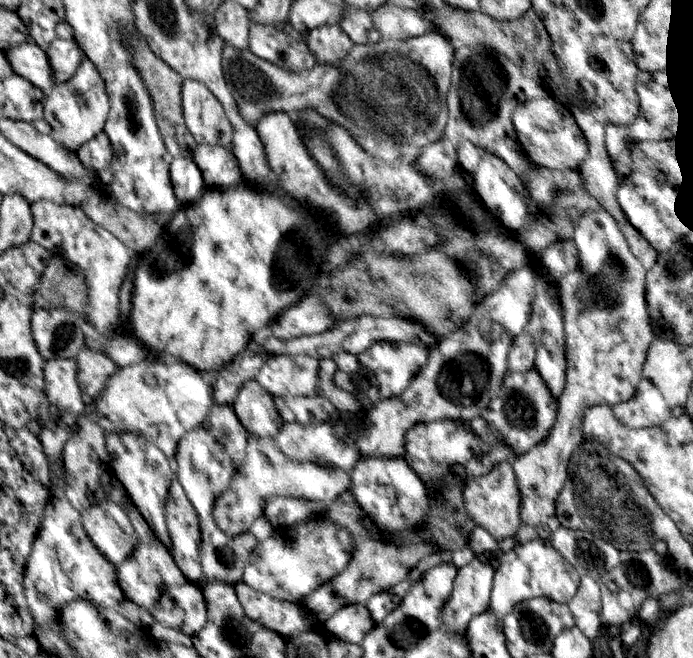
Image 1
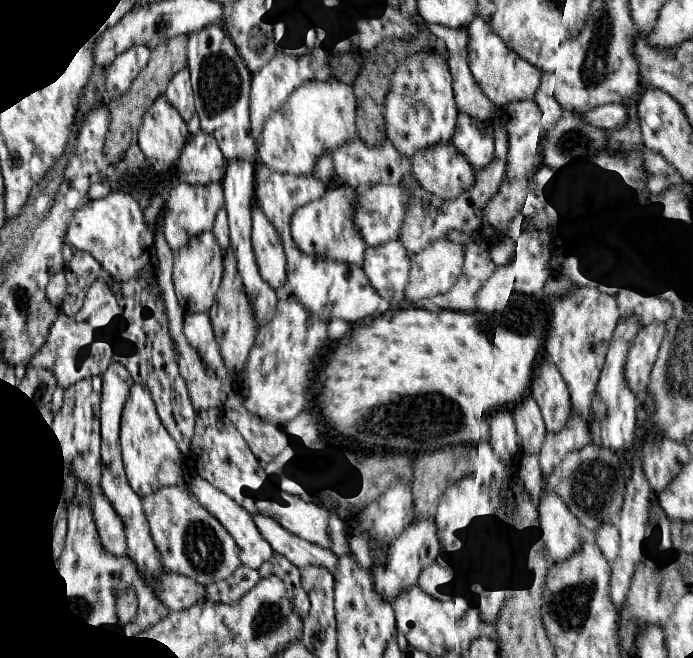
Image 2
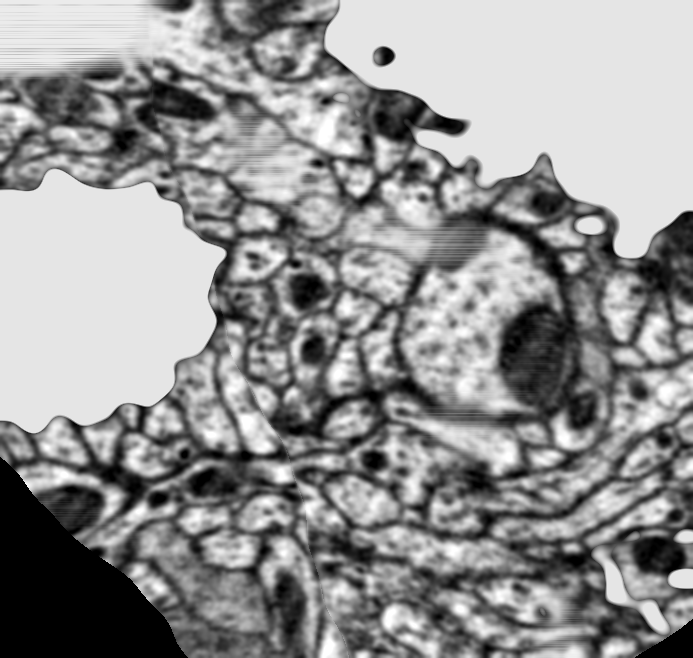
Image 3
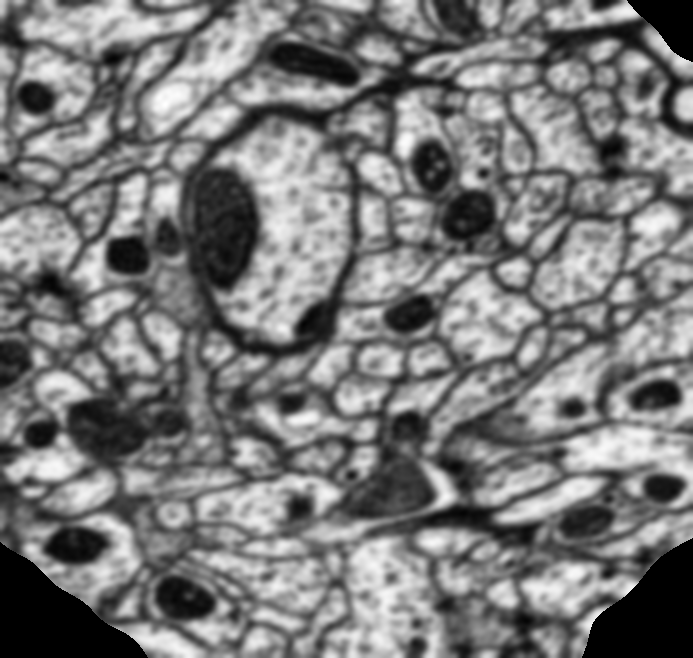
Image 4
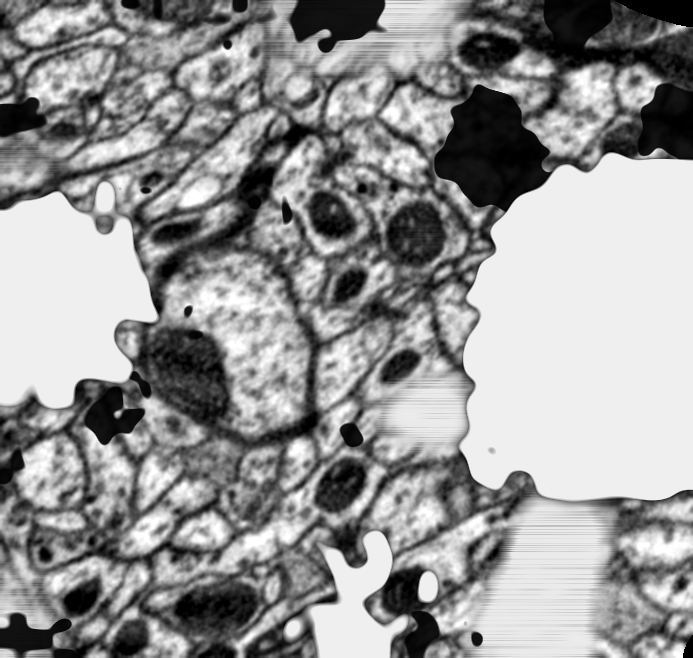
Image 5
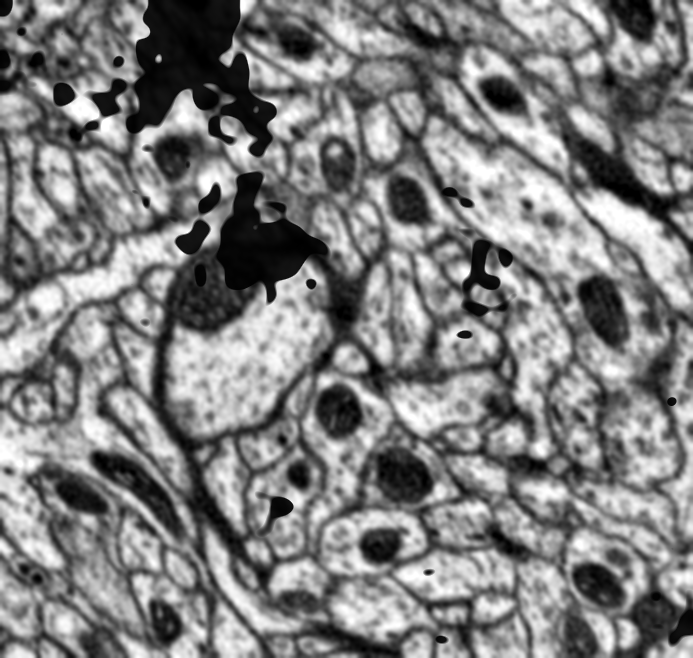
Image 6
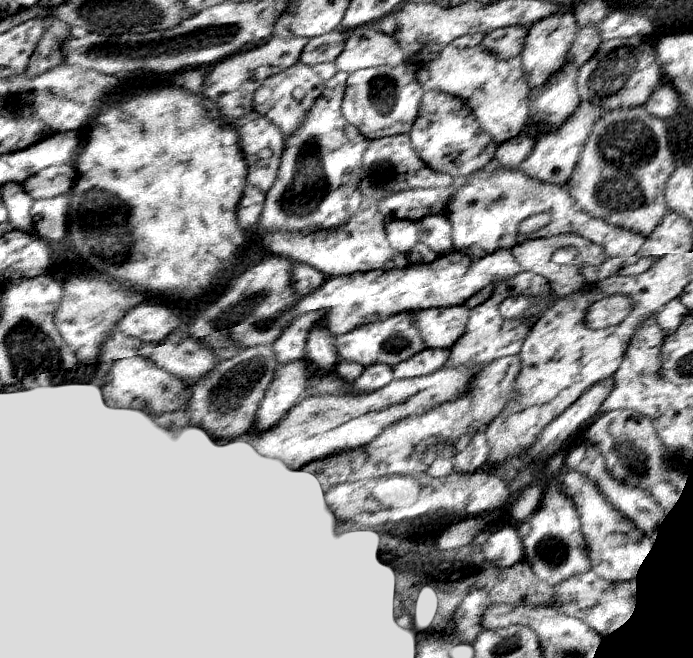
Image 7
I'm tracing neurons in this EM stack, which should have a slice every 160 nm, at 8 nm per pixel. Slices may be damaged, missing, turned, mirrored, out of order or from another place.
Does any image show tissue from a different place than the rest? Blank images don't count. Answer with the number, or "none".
none

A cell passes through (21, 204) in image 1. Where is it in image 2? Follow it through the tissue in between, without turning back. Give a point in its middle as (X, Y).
(300, 552)

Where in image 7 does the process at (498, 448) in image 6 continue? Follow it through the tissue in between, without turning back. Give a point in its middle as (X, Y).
(435, 231)

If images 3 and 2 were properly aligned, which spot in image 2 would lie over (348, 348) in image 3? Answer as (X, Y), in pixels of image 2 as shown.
(342, 256)

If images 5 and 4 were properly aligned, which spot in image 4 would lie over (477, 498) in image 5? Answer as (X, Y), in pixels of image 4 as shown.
(408, 469)

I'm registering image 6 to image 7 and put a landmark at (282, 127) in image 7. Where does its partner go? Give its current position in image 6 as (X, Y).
(275, 479)

